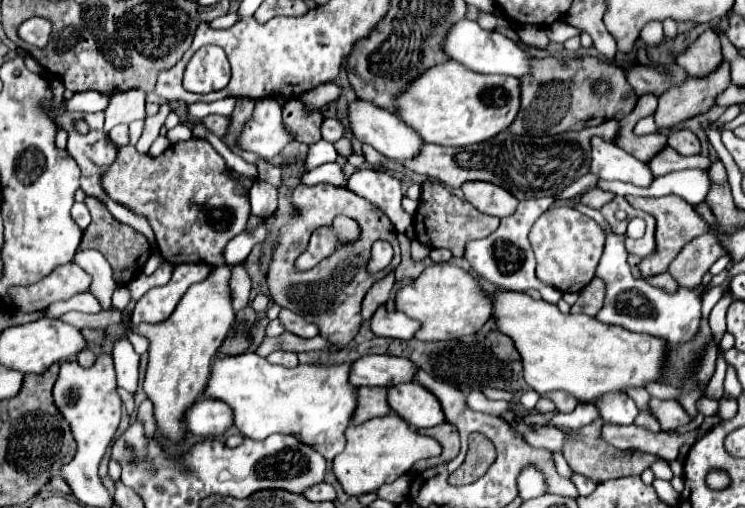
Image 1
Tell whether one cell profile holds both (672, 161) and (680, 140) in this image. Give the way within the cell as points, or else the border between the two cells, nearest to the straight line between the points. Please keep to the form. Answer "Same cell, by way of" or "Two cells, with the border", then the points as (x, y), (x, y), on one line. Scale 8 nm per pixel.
Two cells, with the border (667, 146), (673, 147), (674, 149), (676, 149), (678, 153), (680, 153), (680, 155), (683, 156), (699, 155), (703, 152)

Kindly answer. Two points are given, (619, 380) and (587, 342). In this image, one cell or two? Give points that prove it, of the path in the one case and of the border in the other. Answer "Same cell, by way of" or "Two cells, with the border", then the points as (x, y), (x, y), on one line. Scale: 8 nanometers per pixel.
Same cell, by way of (607, 360)

